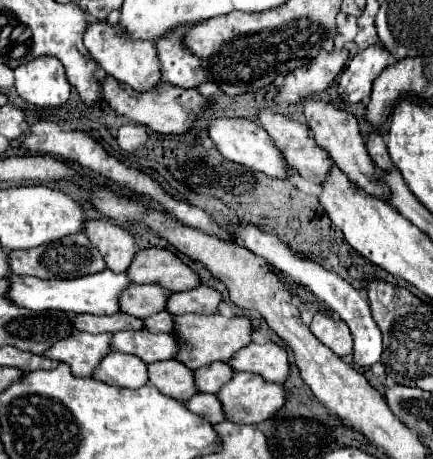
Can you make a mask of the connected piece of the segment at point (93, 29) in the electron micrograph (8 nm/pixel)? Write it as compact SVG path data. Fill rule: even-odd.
M90 23L84 35L84 45L88 53L92 55L92 59L106 71L106 75L114 77L120 83L130 85L134 91L150 91L162 81L156 47L148 43L140 43L140 41L132 45L132 41L124 41L124 37L116 37L116 25Z

